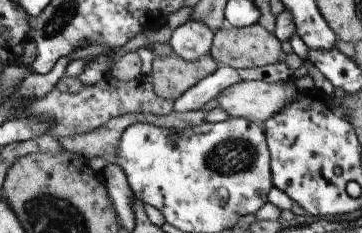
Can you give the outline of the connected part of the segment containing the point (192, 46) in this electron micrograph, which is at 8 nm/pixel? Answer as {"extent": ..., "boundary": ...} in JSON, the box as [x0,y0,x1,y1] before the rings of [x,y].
{"extent":[170,19,214,61],"boundary":[[[189,19],[176,28],[170,44],[173,54],[186,61],[196,61],[209,55],[214,32],[203,21]]]}

